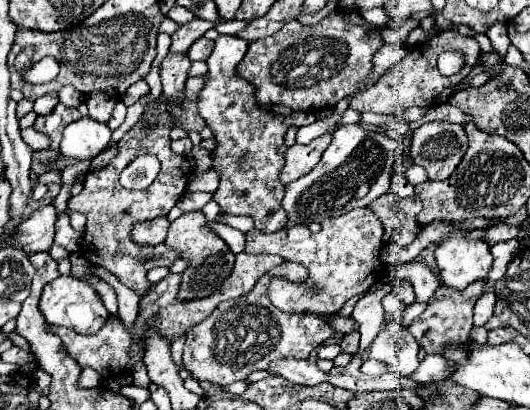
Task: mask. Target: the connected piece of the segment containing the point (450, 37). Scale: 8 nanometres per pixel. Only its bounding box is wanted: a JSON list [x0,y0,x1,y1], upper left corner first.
[350,30,480,116]

